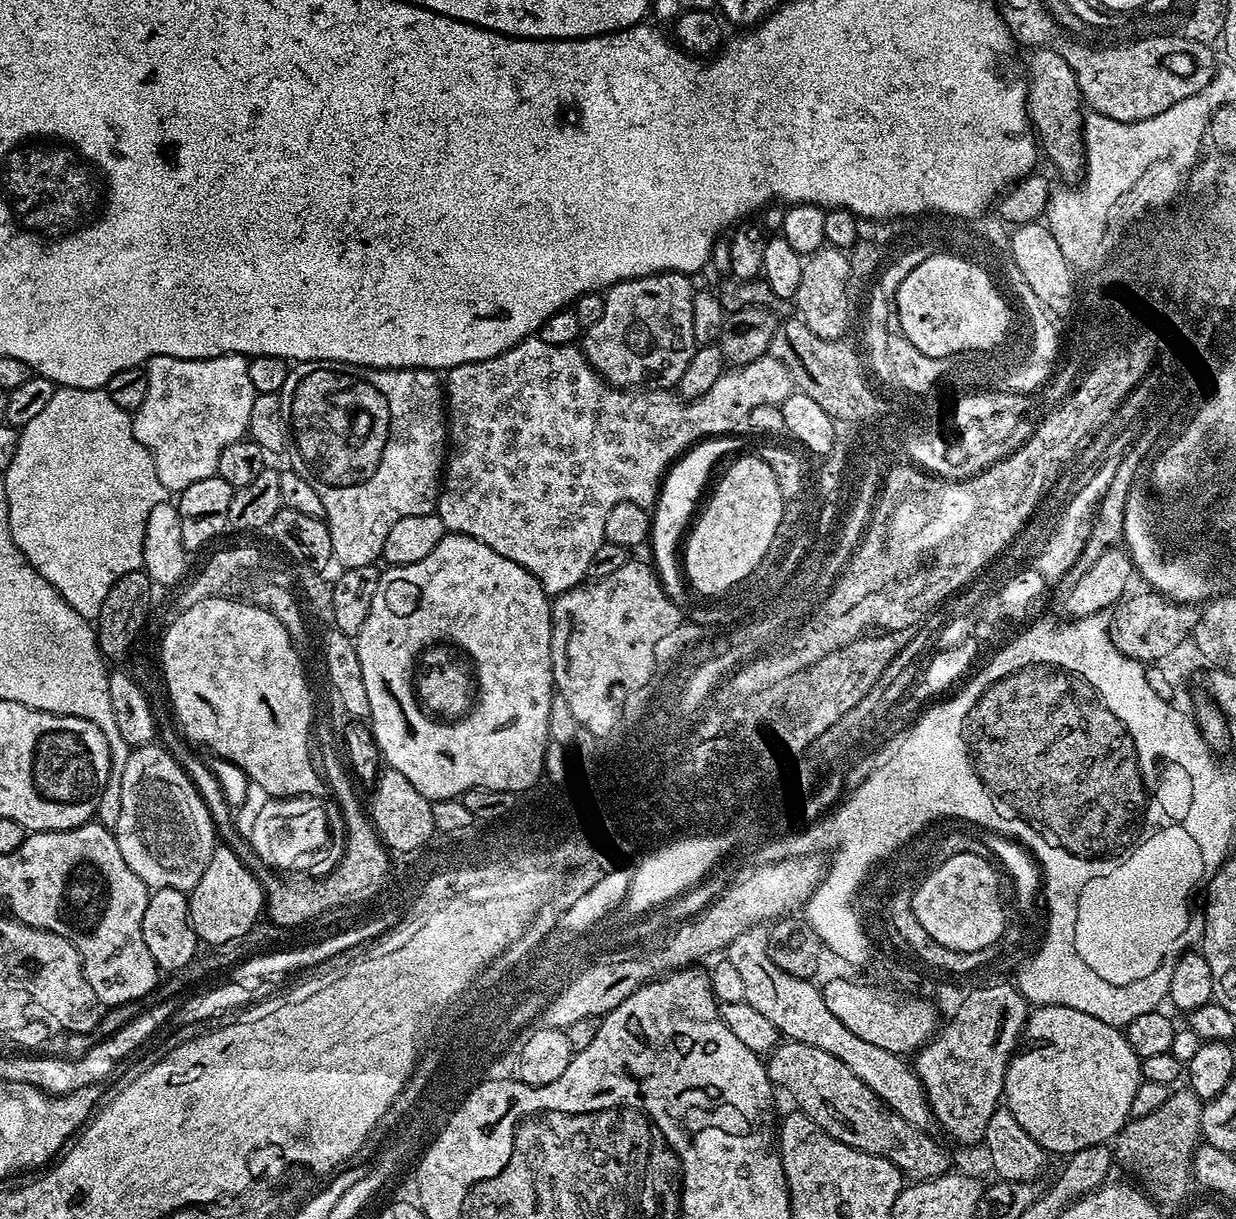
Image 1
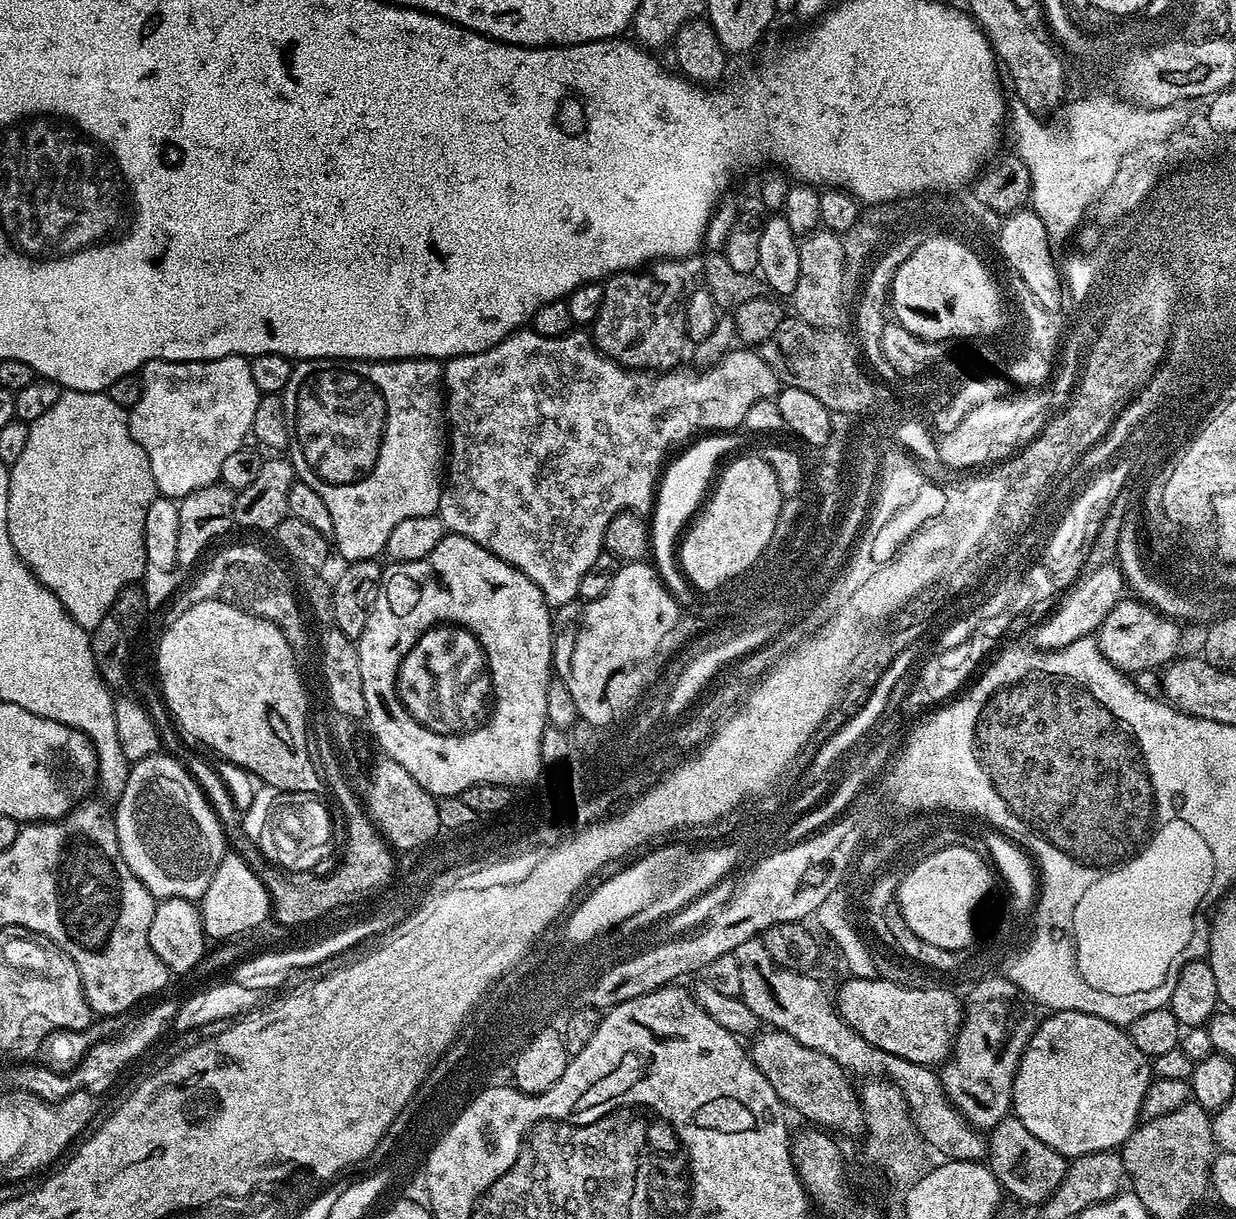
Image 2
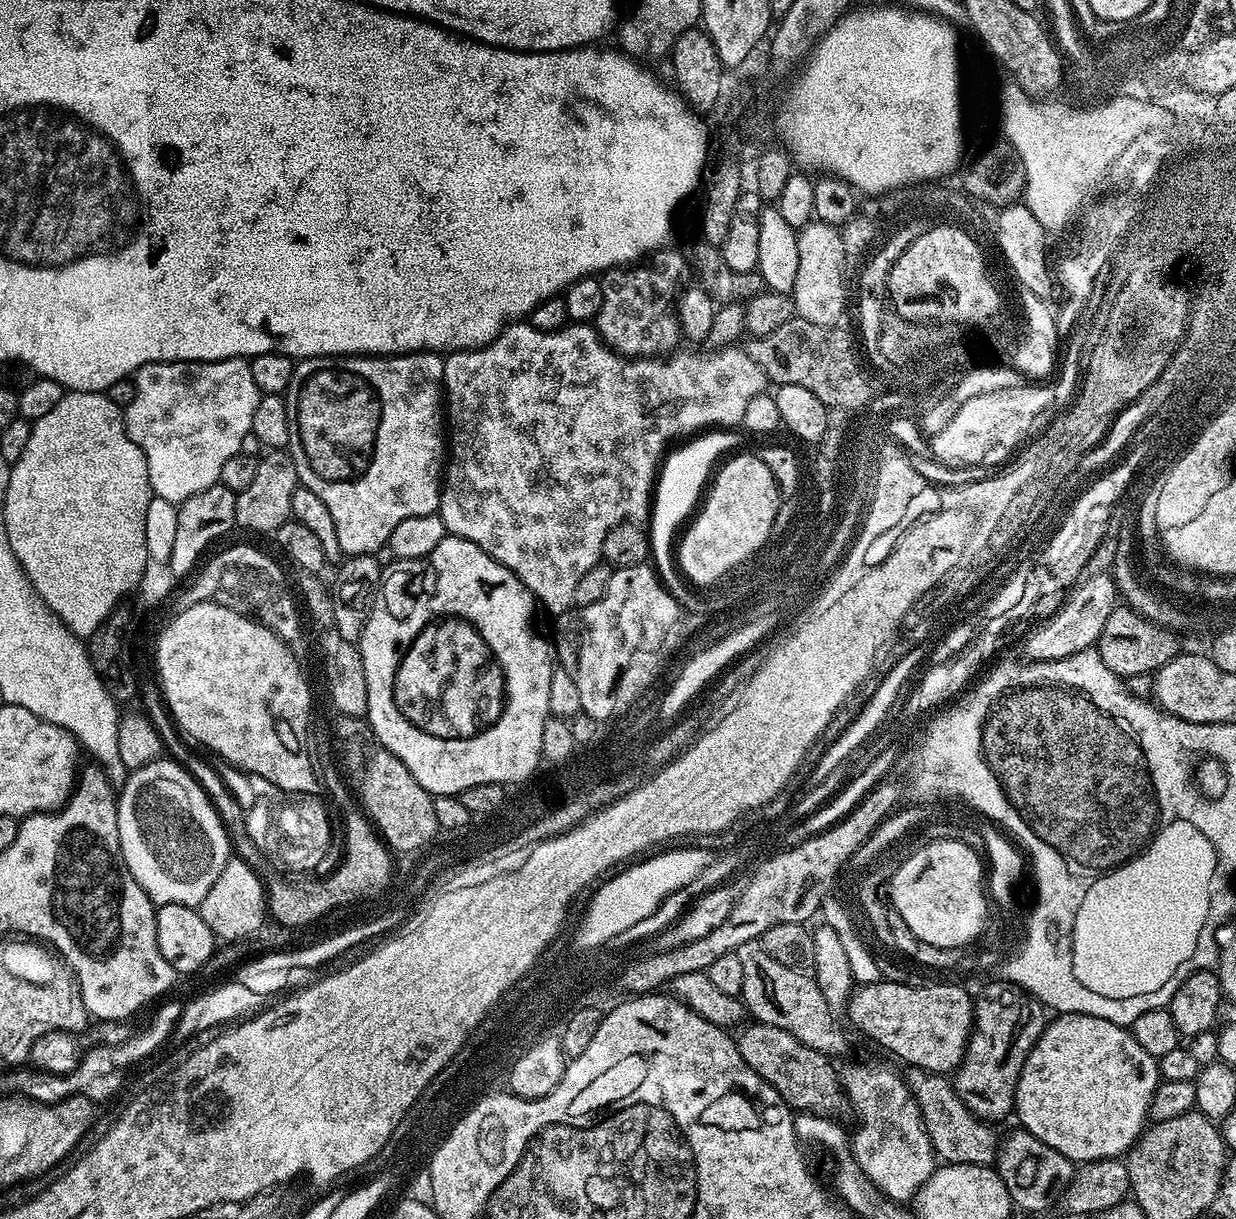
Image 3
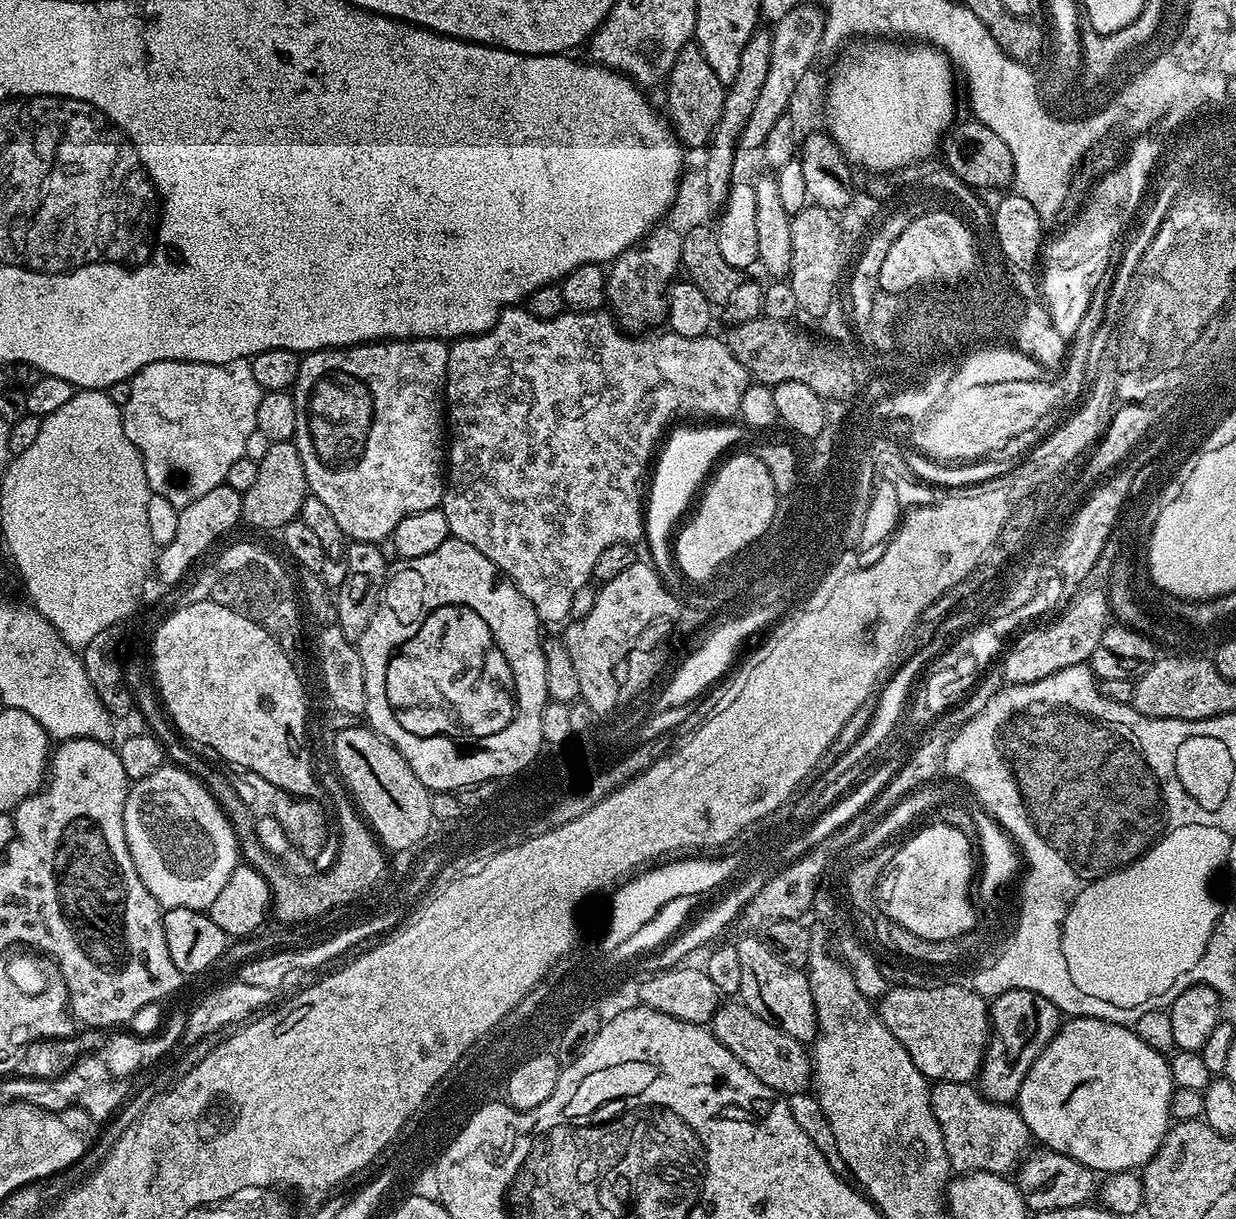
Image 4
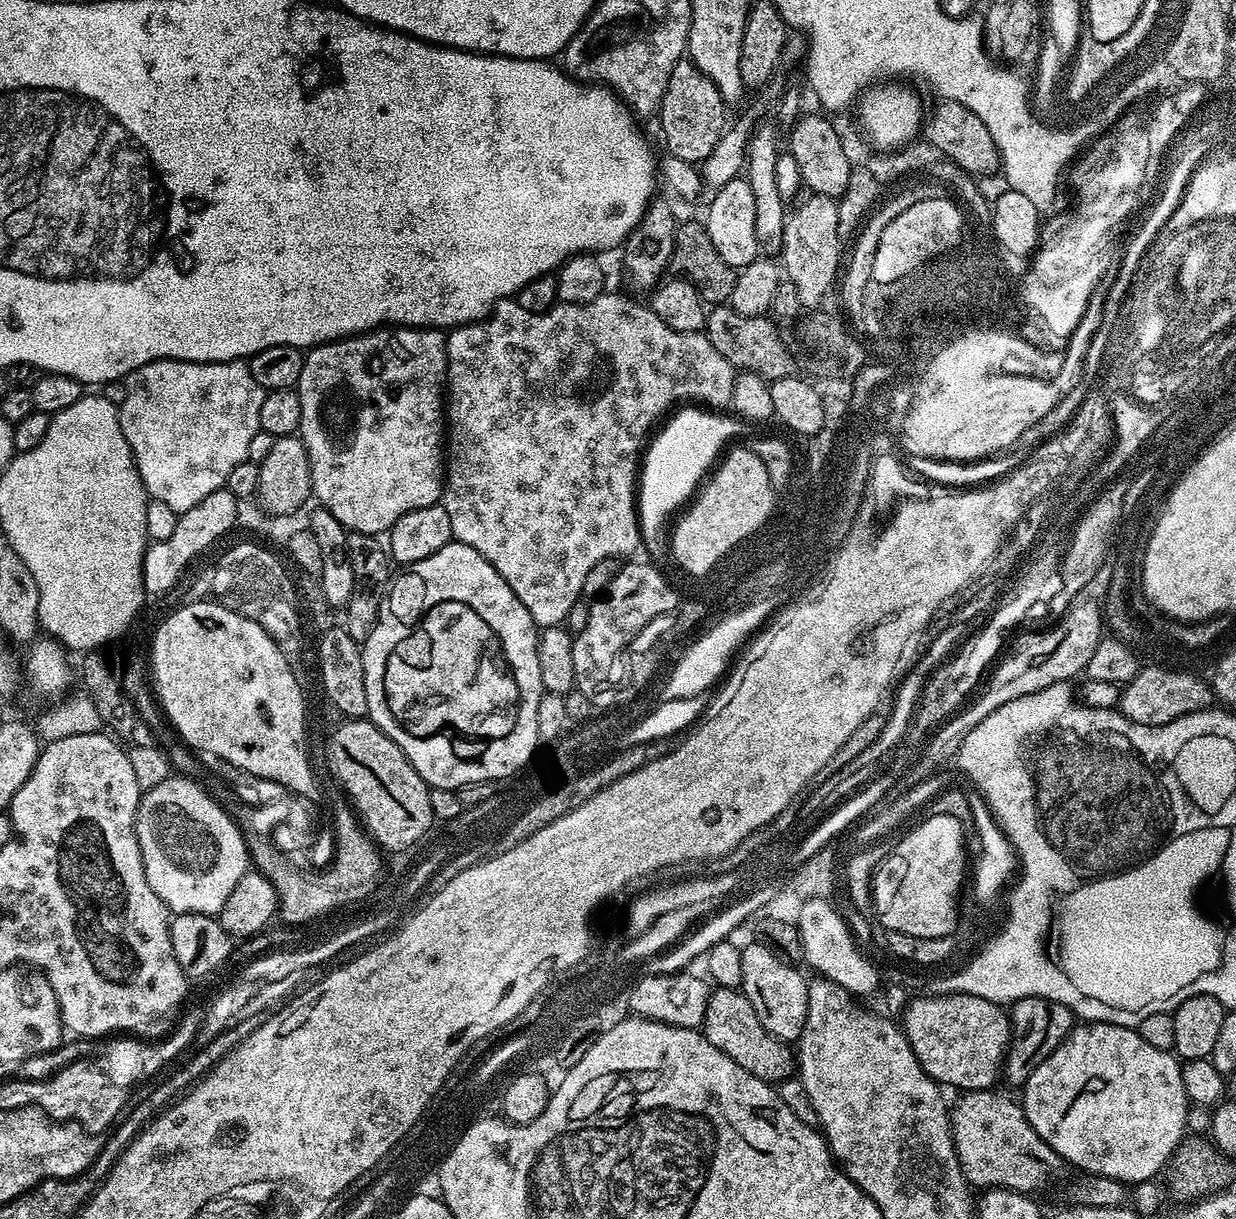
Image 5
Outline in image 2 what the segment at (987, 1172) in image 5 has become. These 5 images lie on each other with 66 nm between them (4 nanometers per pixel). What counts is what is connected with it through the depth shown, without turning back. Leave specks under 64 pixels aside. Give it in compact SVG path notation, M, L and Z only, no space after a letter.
M839 1012L834 1014L836 1024L840 1030L836 1030L838 1036L834 1036L834 1030L794 1030L790 1038L797 1040L802 1046L810 1046L810 1050L818 1050L834 1062L844 1067L845 1072L853 1077L884 1078L891 1080L898 1086L903 1094L904 1101L908 1104L908 1112L912 1115L912 1121L916 1123L916 1129L923 1136L925 1145L936 1152L941 1152L941 1157L949 1160L975 1160L983 1161L988 1155L988 1142L985 1133L960 1113L954 1105L948 1101L946 1090L942 1086L939 1075L931 1067L910 1062L906 1058L898 1058L886 1050L878 1050L862 1034L858 1034L848 1023L842 1019Z

